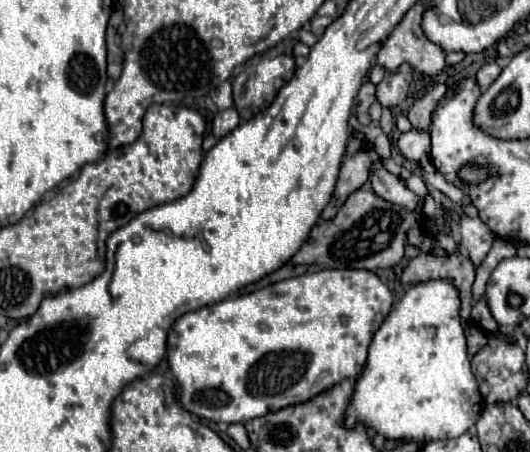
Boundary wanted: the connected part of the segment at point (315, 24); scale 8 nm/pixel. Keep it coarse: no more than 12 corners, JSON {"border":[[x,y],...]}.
{"border":[[314,16],[312,32],[320,38],[334,18]]}

